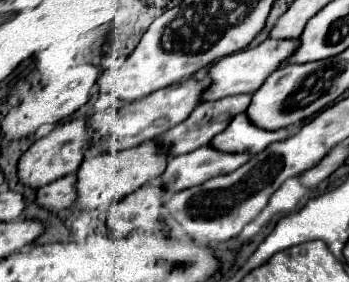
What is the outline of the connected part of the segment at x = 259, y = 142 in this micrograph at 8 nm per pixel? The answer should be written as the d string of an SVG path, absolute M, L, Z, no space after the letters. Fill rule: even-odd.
M239 113L231 119L231 123L219 135L215 135L215 139L211 139L209 145L223 153L255 155L283 137L289 137L289 133L285 129L261 131L259 127L249 123L245 113Z

